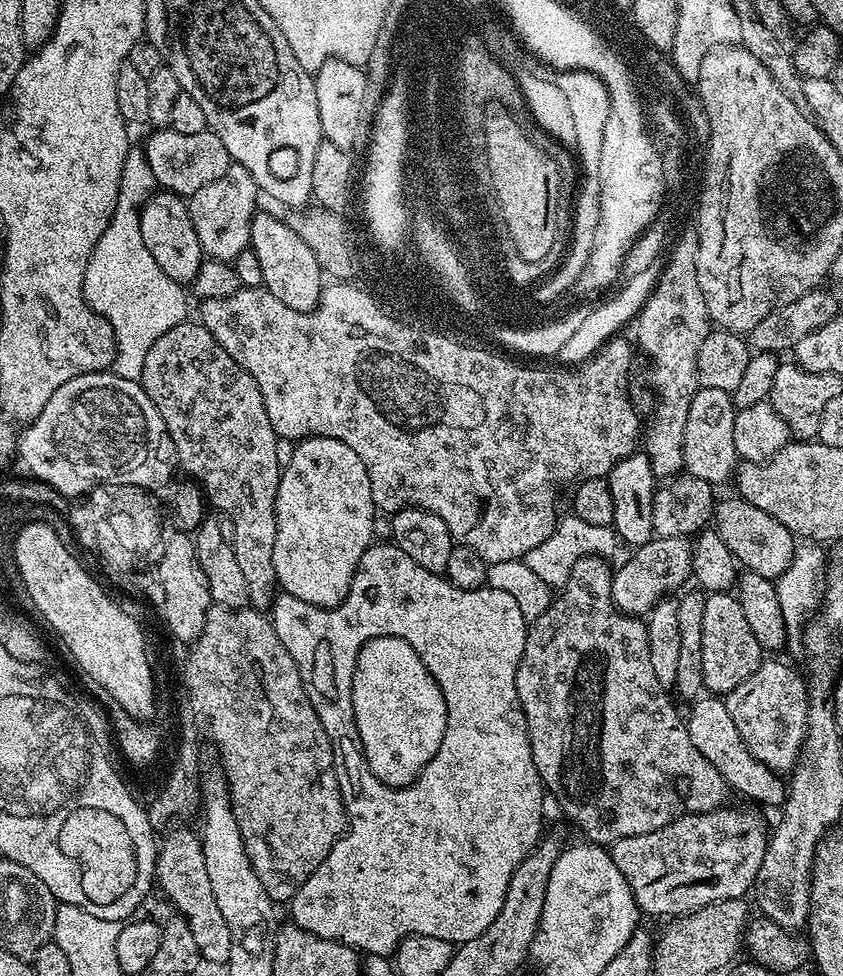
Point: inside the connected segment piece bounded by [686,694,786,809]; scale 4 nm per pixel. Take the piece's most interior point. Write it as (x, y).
(711, 729)

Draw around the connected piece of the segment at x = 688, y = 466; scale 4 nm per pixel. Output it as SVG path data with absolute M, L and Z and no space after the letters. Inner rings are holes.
M697 387L694 398L690 402L690 410L686 410L686 430L684 431L684 468L687 475L702 478L713 486L719 486L733 479L738 467L738 457L734 450L734 418L737 414L736 403L732 394L722 389Z

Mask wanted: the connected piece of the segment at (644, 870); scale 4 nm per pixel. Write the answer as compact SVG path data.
M724 806L715 808L713 812L696 812L692 816L683 816L682 818L678 818L674 822L662 826L656 832L651 832L650 834L634 834L630 838L618 838L610 845L614 864L618 866L618 870L622 870L622 874L626 878L626 882L634 894L636 904L640 907L640 911L645 917L668 916L667 918L675 918L683 916L685 912L693 912L699 908L704 908L708 904L717 904L723 900L739 900L747 897L749 893L753 891L756 882L756 875L762 866L762 858L766 858L766 846L768 845L770 828L769 825L764 825L764 820L755 812L755 810L757 811L755 807L744 807L748 808L742 809L741 812L727 812L727 807Z

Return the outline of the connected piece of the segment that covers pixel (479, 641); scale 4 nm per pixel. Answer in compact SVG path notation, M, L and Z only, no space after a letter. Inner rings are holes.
M376 542L366 550L366 554L362 554L350 590L337 608L319 608L310 602L302 602L302 598L294 598L289 592L281 591L272 601L270 619L278 638L282 638L282 646L286 646L286 650L290 650L290 658L294 658L294 662L298 666L306 694L310 698L326 734L332 739L334 767L340 783L340 793L344 799L346 813L344 835L332 847L330 854L326 854L326 858L320 863L318 870L314 870L314 874L310 874L310 878L298 890L298 894L292 897L290 901L291 919L299 928L318 938L337 940L339 944L348 944L361 953L385 958L391 957L397 946L407 936L442 938L454 946L470 942L470 938L478 938L478 934L485 932L490 926L490 922L494 922L494 918L498 918L514 870L536 849L536 845L540 843L542 833L545 831L543 828L546 789L544 780L538 774L538 766L534 766L534 754L530 746L526 714L522 710L522 702L518 698L518 686L516 685L516 667L522 662L522 650L526 650L530 623L522 614L522 610L518 610L518 602L514 602L514 598L510 598L510 594L506 594L506 590L494 590L487 586L474 590L462 590L451 584L441 573L431 572L418 566L418 562L414 562L414 558L410 558L410 554L406 554L395 544ZM379 636L404 639L414 648L418 658L425 664L426 670L441 688L448 711L445 736L442 738L442 744L438 747L438 752L434 754L433 760L422 769L420 776L407 788L391 788L384 785L371 773L367 766L367 758L361 748L358 726L355 725L351 690L356 659L359 658L360 648L368 640L376 639Z

